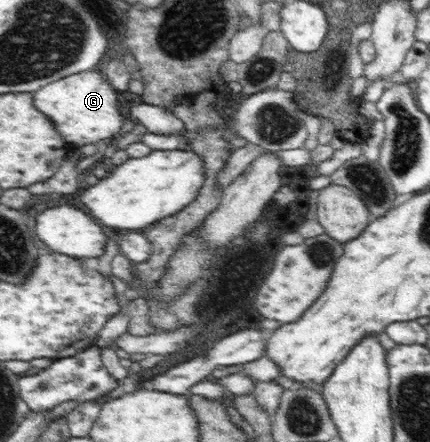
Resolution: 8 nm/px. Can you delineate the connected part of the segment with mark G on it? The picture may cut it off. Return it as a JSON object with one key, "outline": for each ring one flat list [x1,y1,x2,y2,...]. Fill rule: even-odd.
{"outline":[[98,68,72,74,45,85,33,94,33,98,36,110,51,119,61,138,74,149,118,136,123,125,124,116,118,109,119,94]]}

